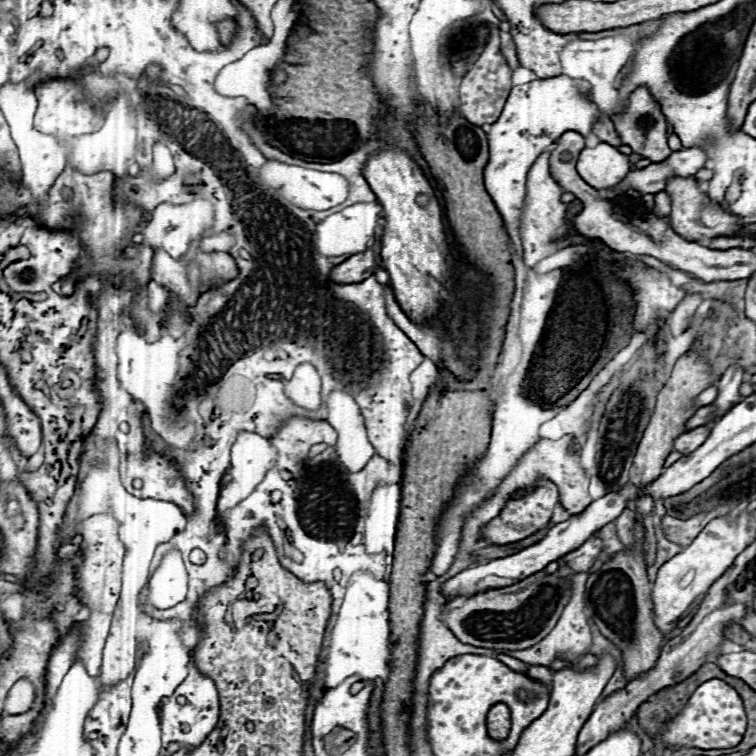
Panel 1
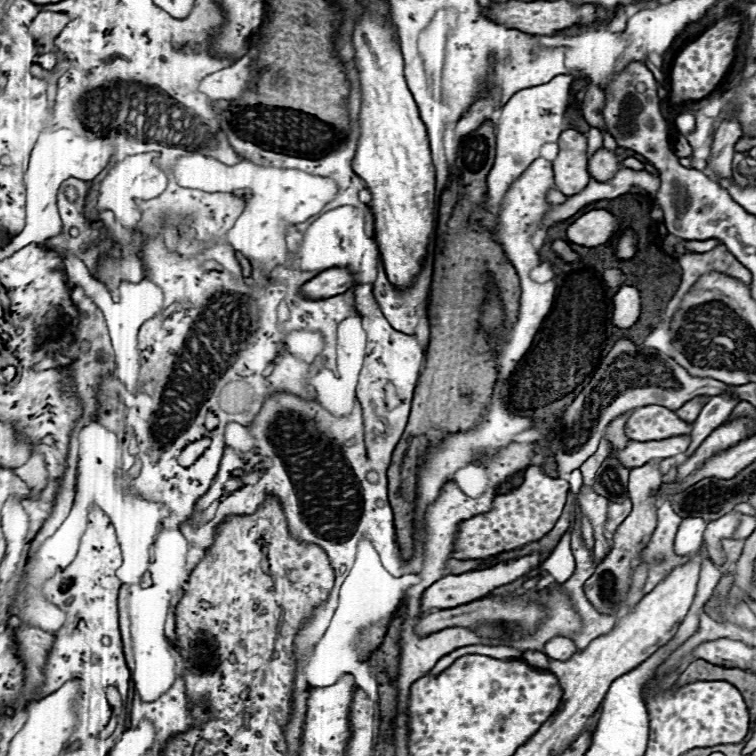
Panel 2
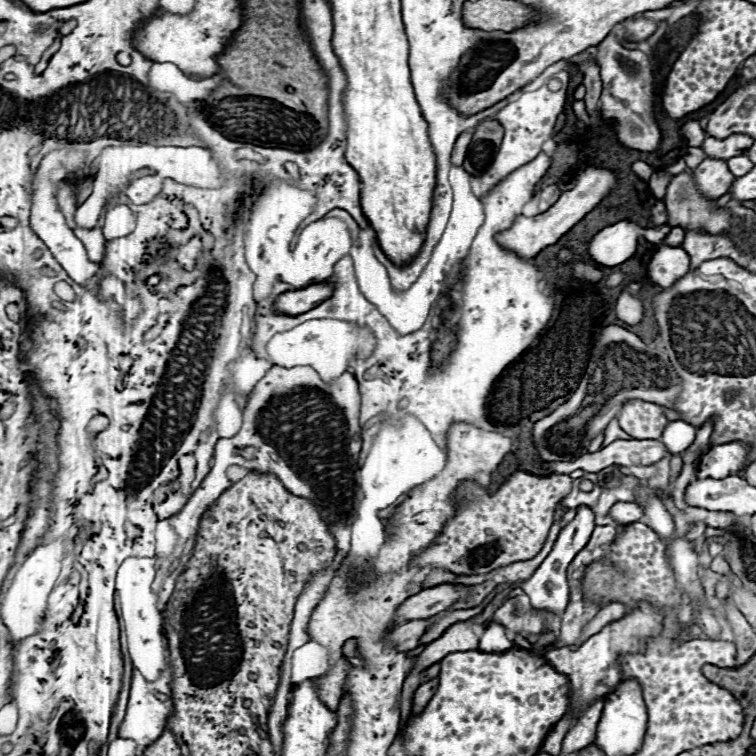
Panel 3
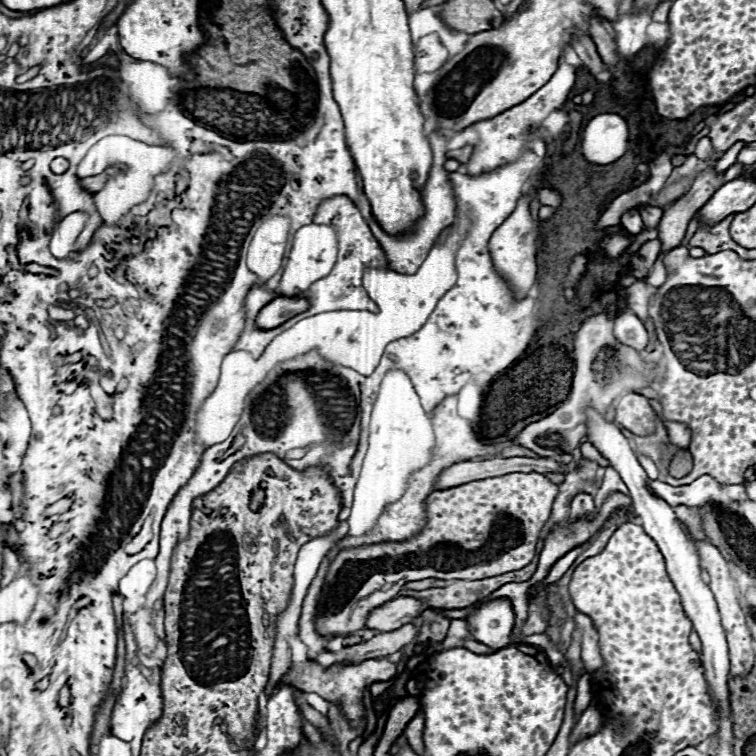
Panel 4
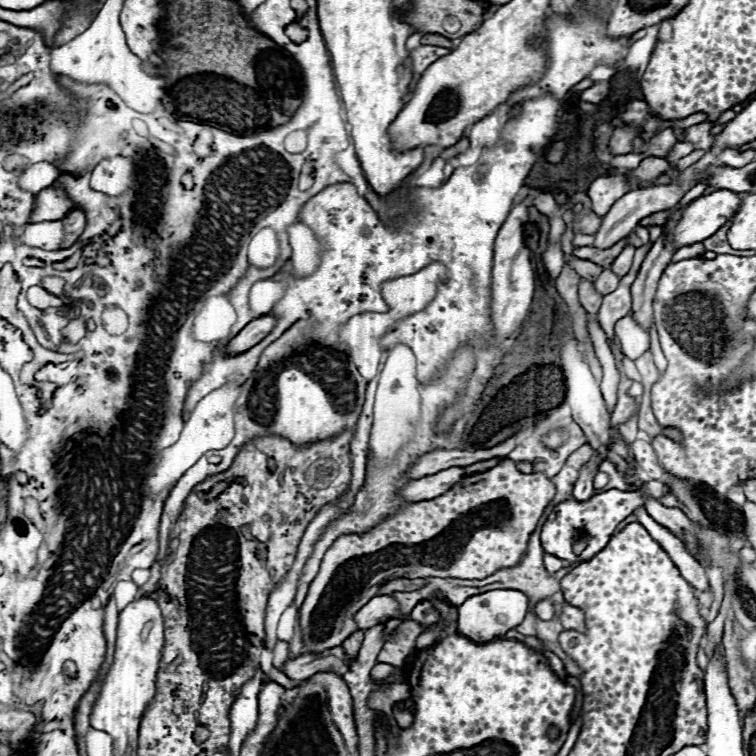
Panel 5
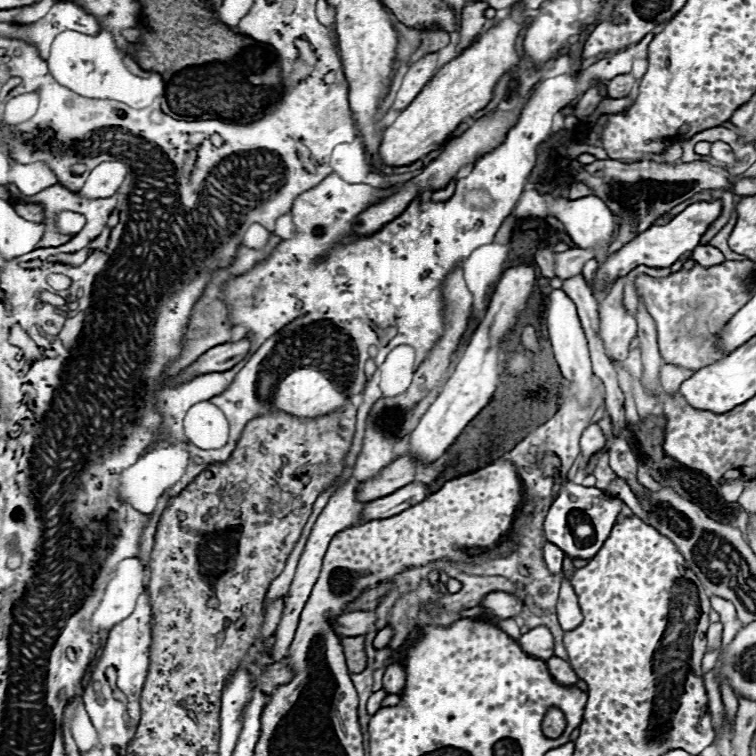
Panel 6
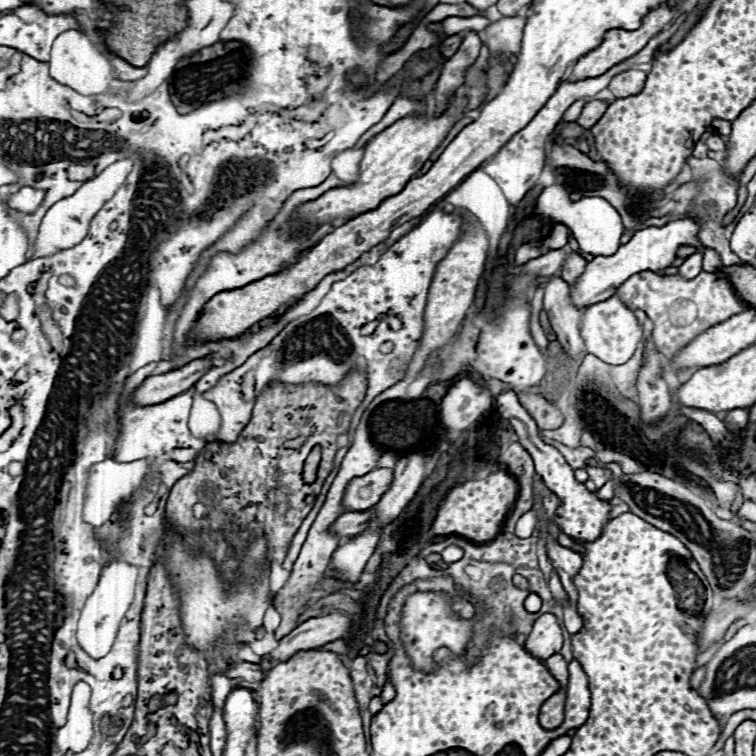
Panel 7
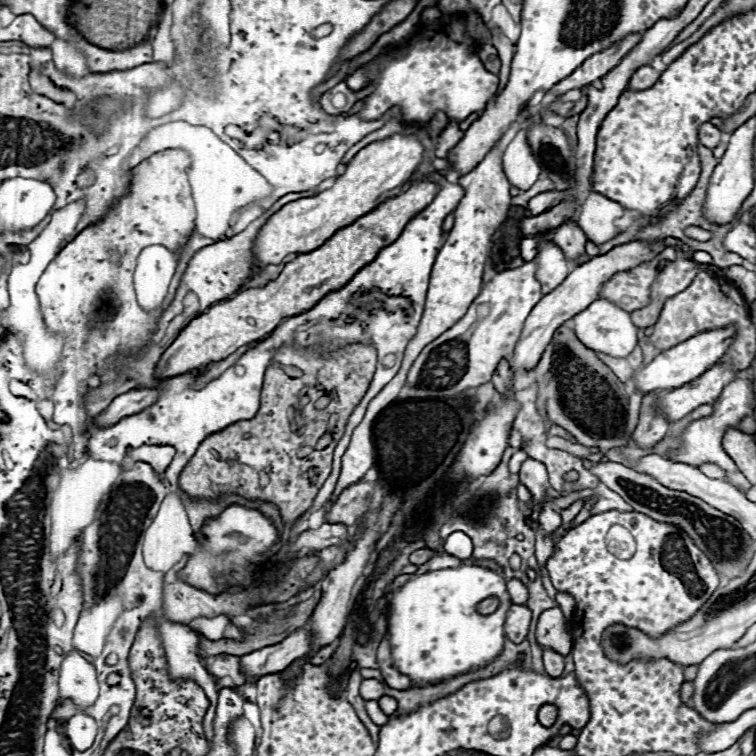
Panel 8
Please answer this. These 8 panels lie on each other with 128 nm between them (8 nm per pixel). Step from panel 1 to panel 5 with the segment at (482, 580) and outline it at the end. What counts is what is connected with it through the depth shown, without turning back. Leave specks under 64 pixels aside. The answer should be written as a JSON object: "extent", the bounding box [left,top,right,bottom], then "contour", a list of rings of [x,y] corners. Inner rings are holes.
{"extent":[354,596,400,630],"contour":[[[376,596],[366,606],[362,606],[362,610],[358,610],[354,622],[358,630],[368,630],[370,626],[384,624],[390,618],[398,618],[398,616],[400,616],[398,602],[392,596]]]}

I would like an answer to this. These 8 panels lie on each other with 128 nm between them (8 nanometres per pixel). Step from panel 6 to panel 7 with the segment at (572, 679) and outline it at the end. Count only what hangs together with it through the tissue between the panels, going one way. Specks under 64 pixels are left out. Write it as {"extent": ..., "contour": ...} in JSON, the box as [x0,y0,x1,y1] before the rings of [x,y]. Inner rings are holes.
{"extent":[540,654,568,730],"contour":[[[554,654],[550,658],[544,660],[544,666],[552,672],[552,676],[560,682],[560,684],[566,684],[568,682],[568,664],[564,662],[564,658],[560,654]],[[562,688],[558,694],[554,694],[552,698],[548,698],[542,708],[540,708],[540,724],[546,730],[554,730],[562,724],[564,720],[564,698],[566,698],[566,690]]]}

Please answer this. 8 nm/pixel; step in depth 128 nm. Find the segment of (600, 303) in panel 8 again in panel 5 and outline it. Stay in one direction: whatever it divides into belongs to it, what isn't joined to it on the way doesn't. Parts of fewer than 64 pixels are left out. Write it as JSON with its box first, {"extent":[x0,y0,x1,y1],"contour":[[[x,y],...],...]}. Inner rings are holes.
{"extent":[610,246,635,277],"contour":[[[634,246],[625,247],[612,263],[610,268],[619,277],[625,276],[630,271],[635,250]]]}

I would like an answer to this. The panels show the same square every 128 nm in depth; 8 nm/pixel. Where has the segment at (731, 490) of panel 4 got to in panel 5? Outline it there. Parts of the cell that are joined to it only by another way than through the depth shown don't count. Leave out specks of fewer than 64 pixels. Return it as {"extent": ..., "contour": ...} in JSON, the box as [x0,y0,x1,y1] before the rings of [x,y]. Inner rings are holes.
{"extent":[542,480,670,564],"contour":[[[652,480],[652,482],[648,482],[644,486],[644,492],[650,494],[650,496],[654,496],[654,498],[660,498],[664,492],[670,492],[670,488],[664,482],[660,482],[660,480]],[[606,490],[602,494],[590,496],[588,500],[580,502],[576,498],[568,498],[554,506],[554,510],[548,514],[544,526],[542,526],[542,546],[544,552],[558,556],[562,560],[568,560],[572,564],[588,562],[598,554],[608,540],[612,538],[616,526],[632,514],[638,506],[644,506],[644,494],[642,492],[620,492],[620,490]]]}

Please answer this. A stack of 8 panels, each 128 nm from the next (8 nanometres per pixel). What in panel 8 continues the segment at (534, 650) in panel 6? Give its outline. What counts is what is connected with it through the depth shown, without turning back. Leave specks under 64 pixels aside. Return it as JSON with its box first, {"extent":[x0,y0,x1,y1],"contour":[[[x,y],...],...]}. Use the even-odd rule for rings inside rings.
{"extent":[536,606,572,656],"contour":[[[554,606],[540,614],[540,620],[536,626],[536,638],[538,638],[538,644],[544,648],[554,648],[562,656],[570,654],[572,636],[566,632],[566,622],[560,606]]]}

